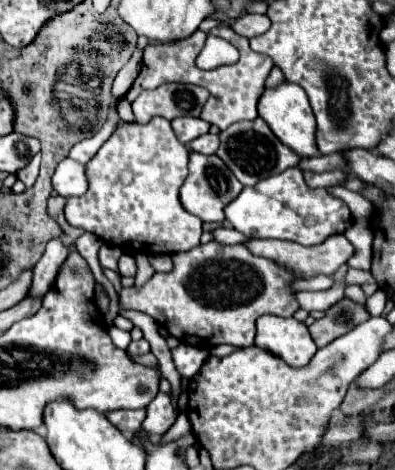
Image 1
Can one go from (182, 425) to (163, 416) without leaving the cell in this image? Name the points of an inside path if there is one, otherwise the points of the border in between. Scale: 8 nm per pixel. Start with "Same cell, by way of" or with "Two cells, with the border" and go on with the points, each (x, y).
Two cells, with the border (158, 439), (161, 436), (163, 436), (175, 424), (178, 415)

